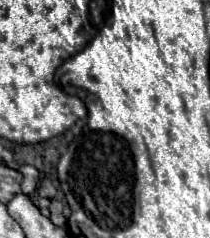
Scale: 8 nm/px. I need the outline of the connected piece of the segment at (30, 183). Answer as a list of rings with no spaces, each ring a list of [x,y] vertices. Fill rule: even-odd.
[[[23,165],[23,167],[19,167],[19,171],[23,173],[23,183],[21,183],[23,193],[25,193],[25,195],[35,193],[39,181],[39,171],[37,171],[33,165]]]

